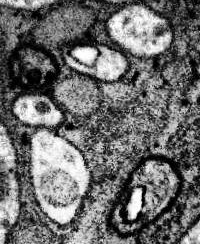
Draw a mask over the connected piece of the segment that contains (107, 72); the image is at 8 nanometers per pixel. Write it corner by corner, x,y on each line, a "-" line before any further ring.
98,44
98,60
94,62
94,66
84,66
80,62
76,62
70,54
68,54
68,48
62,48
62,58
64,58
64,64
82,74
82,76
88,76
88,78
94,78
94,80
104,80
104,82
114,82
118,78
122,78
128,70
128,60
126,56
116,50
116,48
110,48
110,46
104,46
104,44

